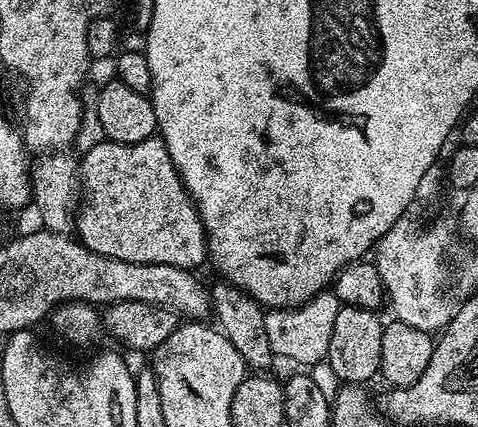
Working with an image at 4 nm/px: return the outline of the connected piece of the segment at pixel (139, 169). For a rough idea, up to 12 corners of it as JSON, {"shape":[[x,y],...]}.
{"shape":[[159,138],[87,149],[75,232],[190,270],[209,237]]}

